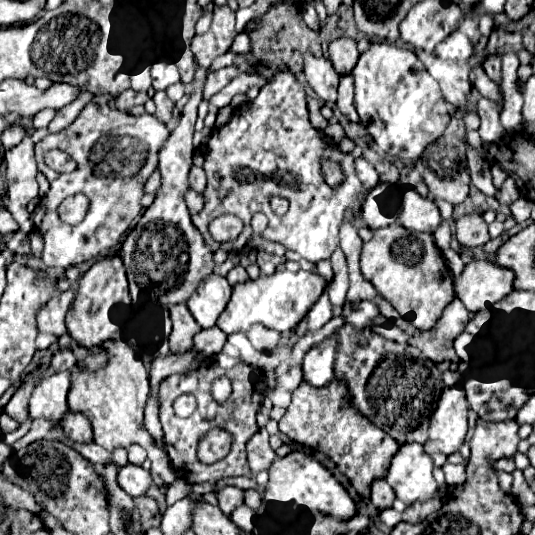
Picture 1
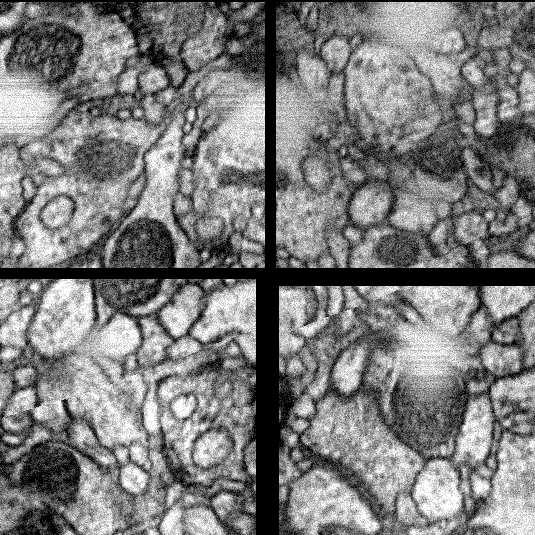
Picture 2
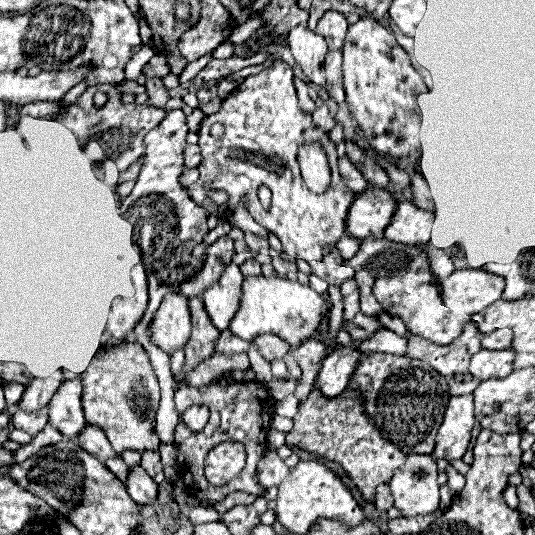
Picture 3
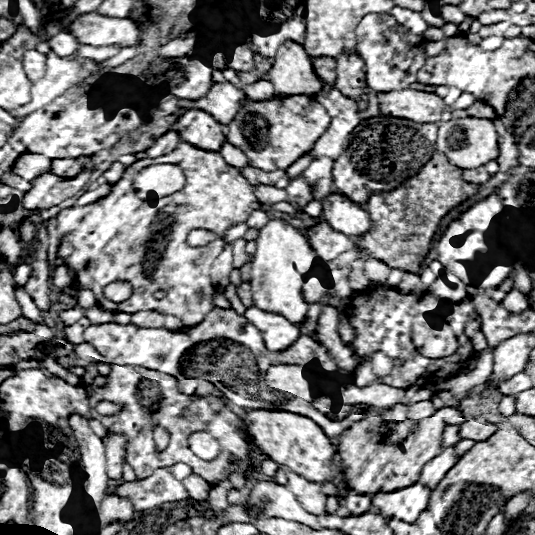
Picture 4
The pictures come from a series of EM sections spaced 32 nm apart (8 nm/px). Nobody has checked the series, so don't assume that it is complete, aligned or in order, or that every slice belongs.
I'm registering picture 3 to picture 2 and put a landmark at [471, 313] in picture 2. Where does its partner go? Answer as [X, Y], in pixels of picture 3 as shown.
[463, 322]

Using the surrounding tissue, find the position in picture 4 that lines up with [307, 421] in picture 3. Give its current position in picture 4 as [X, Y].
[397, 250]

